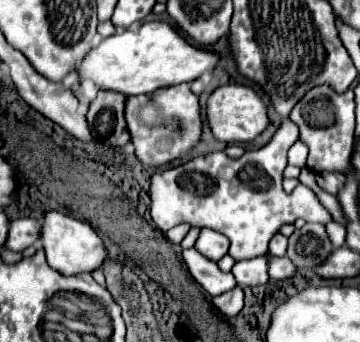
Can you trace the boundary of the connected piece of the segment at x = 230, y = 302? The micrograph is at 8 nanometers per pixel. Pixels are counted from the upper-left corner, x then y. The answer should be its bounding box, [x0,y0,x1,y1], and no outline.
[213,286,243,316]

